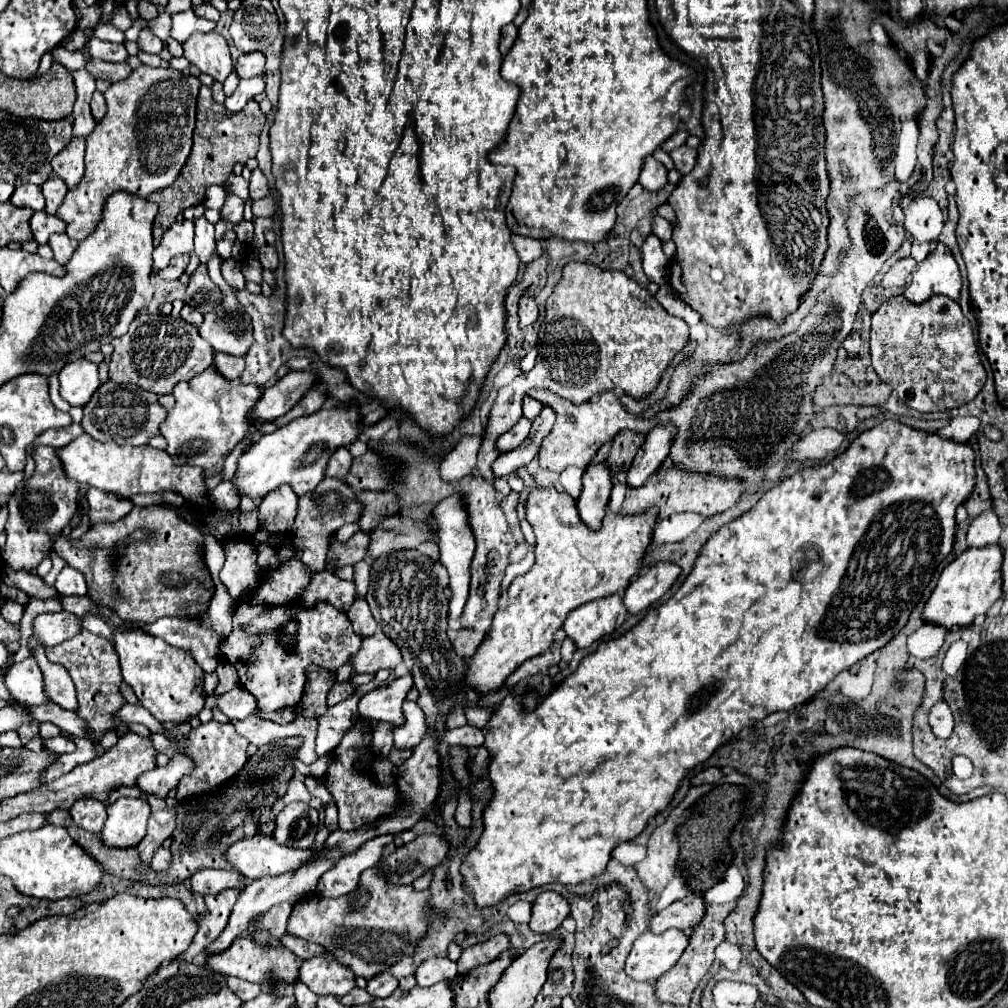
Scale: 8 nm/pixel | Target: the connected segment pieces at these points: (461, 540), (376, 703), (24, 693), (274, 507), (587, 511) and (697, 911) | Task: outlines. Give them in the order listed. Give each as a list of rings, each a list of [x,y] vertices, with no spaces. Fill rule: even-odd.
[[[454,494],[446,500],[442,500],[434,508],[434,522],[438,522],[440,562],[448,568],[448,574],[450,574],[450,588],[452,588],[450,616],[460,616],[464,606],[466,606],[466,600],[468,600],[470,564],[472,564],[472,558],[474,558],[474,550],[476,550],[476,540],[474,540],[474,534],[468,526],[468,514],[464,514],[464,498],[460,498],[460,494]]]
[[[402,676],[394,678],[386,686],[378,686],[370,692],[366,692],[360,702],[358,702],[358,712],[362,718],[372,718],[372,720],[384,720],[390,722],[392,726],[400,728],[406,724],[404,714],[402,714],[402,702],[412,688],[412,676]]]
[[[26,658],[20,664],[14,664],[6,672],[6,686],[10,694],[26,706],[40,706],[44,702],[50,702],[50,698],[44,694],[44,680],[42,672],[38,668],[36,658]]]
[[[280,486],[266,494],[258,506],[260,524],[276,534],[286,534],[292,530],[292,522],[298,512],[298,494],[292,486]]]
[[[604,460],[592,462],[584,472],[582,494],[576,502],[582,522],[586,522],[586,526],[590,526],[592,530],[600,528],[600,522],[608,506],[610,490],[612,490],[612,476],[608,472],[608,464]]]
[[[690,892],[686,898],[670,904],[662,912],[656,912],[650,920],[650,930],[654,934],[660,934],[668,928],[694,928],[700,924],[700,918],[704,918],[704,906],[704,898],[700,894]]]

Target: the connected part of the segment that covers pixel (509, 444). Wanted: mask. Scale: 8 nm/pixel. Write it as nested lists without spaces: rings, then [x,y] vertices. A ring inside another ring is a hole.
[[[522,416],[522,418],[516,422],[516,426],[512,426],[512,430],[504,432],[504,434],[496,440],[496,452],[498,452],[498,454],[506,454],[508,450],[518,448],[518,444],[528,436],[530,426],[532,426],[532,422]]]

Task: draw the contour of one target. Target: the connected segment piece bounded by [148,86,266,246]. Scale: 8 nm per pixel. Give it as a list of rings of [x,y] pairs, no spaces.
[[[202,86],[198,94],[196,106],[196,130],[194,130],[194,148],[184,166],[180,178],[172,188],[152,194],[148,200],[158,204],[158,214],[154,220],[154,246],[160,244],[162,234],[176,222],[176,216],[184,212],[188,206],[196,206],[204,202],[206,188],[212,184],[224,186],[228,174],[232,172],[234,164],[246,164],[258,152],[258,136],[266,124],[266,114],[260,110],[258,102],[248,102],[246,110],[242,112],[228,112],[222,104],[212,100],[210,88]]]

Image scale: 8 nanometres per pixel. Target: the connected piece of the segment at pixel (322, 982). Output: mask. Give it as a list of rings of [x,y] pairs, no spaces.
[[[328,952],[324,956],[304,960],[300,968],[300,982],[306,984],[316,996],[334,994],[336,998],[342,998],[356,986],[354,974],[338,964]]]

